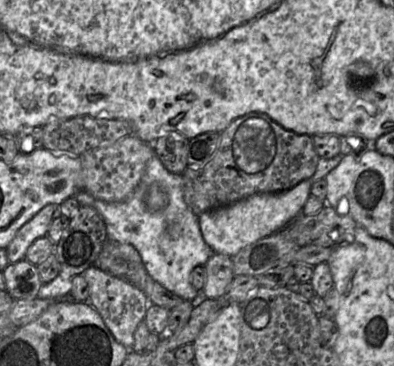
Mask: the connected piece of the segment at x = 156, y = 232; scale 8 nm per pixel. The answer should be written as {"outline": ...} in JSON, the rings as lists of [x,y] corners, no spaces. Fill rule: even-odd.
{"outline":[[[153,155],[146,163],[139,185],[125,201],[105,202],[95,199],[83,190],[76,192],[73,197],[78,201],[80,206],[91,206],[102,216],[106,225],[108,241],[131,244],[139,252],[147,272],[156,282],[185,301],[199,300],[201,292],[196,290],[191,284],[191,272],[196,266],[205,266],[214,252],[203,239],[199,216],[194,214],[185,202],[182,174],[175,174],[168,171],[159,157]],[[152,184],[160,185],[168,195],[167,205],[159,211],[150,211],[145,206],[145,197]]]}

